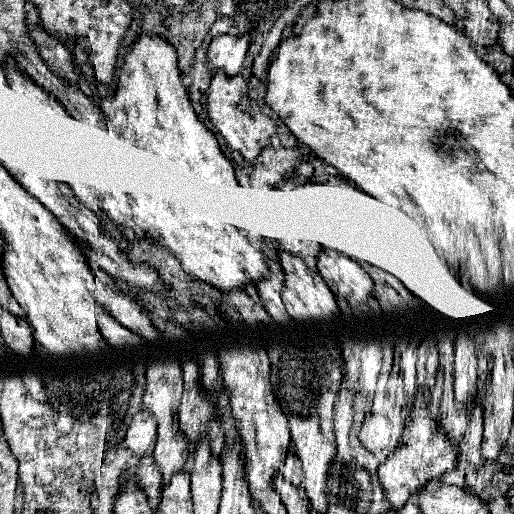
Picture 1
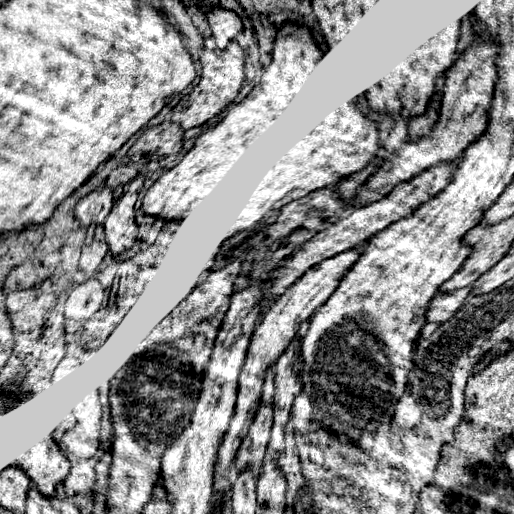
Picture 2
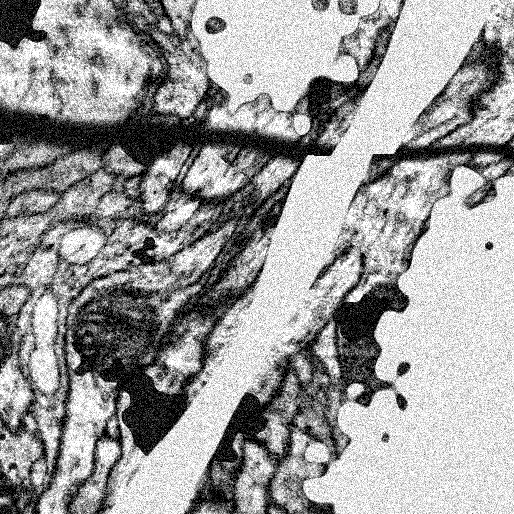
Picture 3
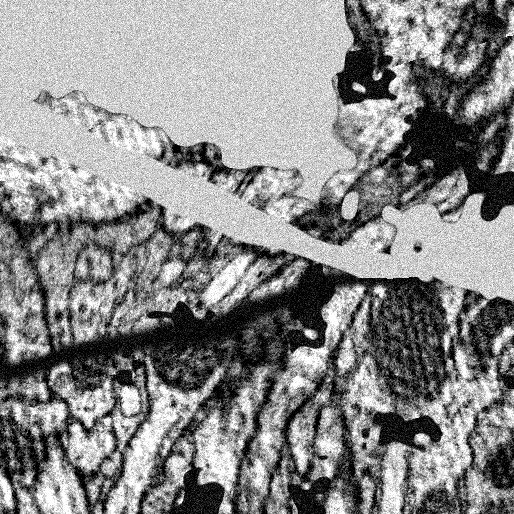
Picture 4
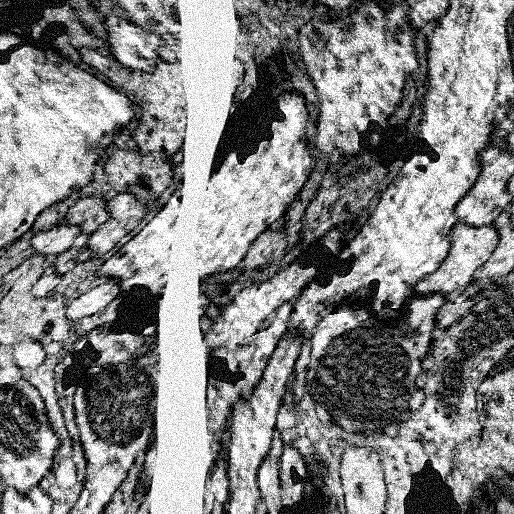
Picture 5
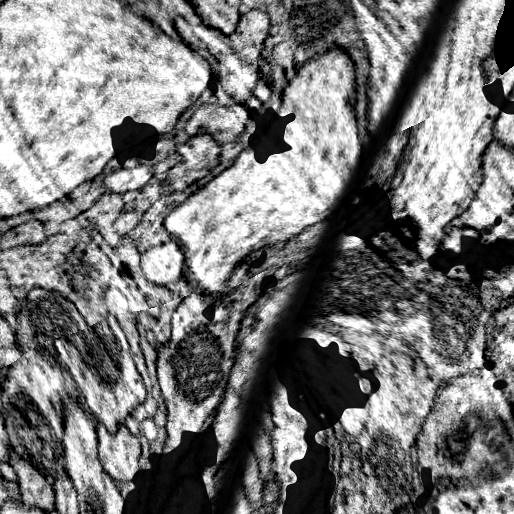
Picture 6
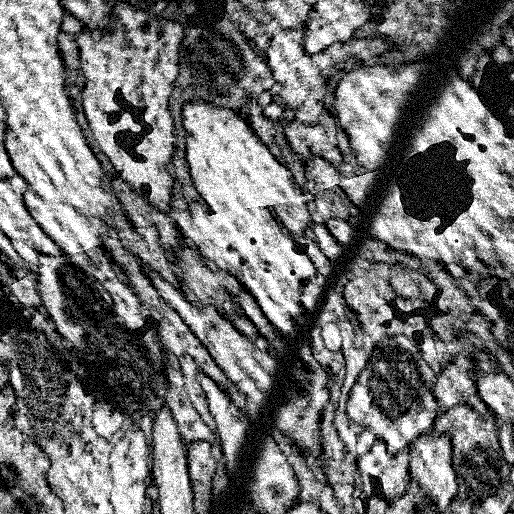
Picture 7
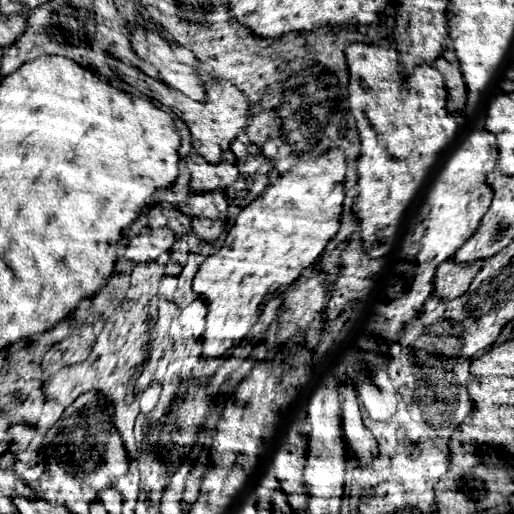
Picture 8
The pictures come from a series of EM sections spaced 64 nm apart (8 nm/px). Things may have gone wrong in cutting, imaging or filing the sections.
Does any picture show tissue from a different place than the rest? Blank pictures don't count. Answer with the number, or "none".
none

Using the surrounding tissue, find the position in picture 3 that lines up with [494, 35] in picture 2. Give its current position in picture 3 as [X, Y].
[511, 33]

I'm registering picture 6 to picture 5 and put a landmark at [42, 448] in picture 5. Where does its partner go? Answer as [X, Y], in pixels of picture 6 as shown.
[123, 387]

